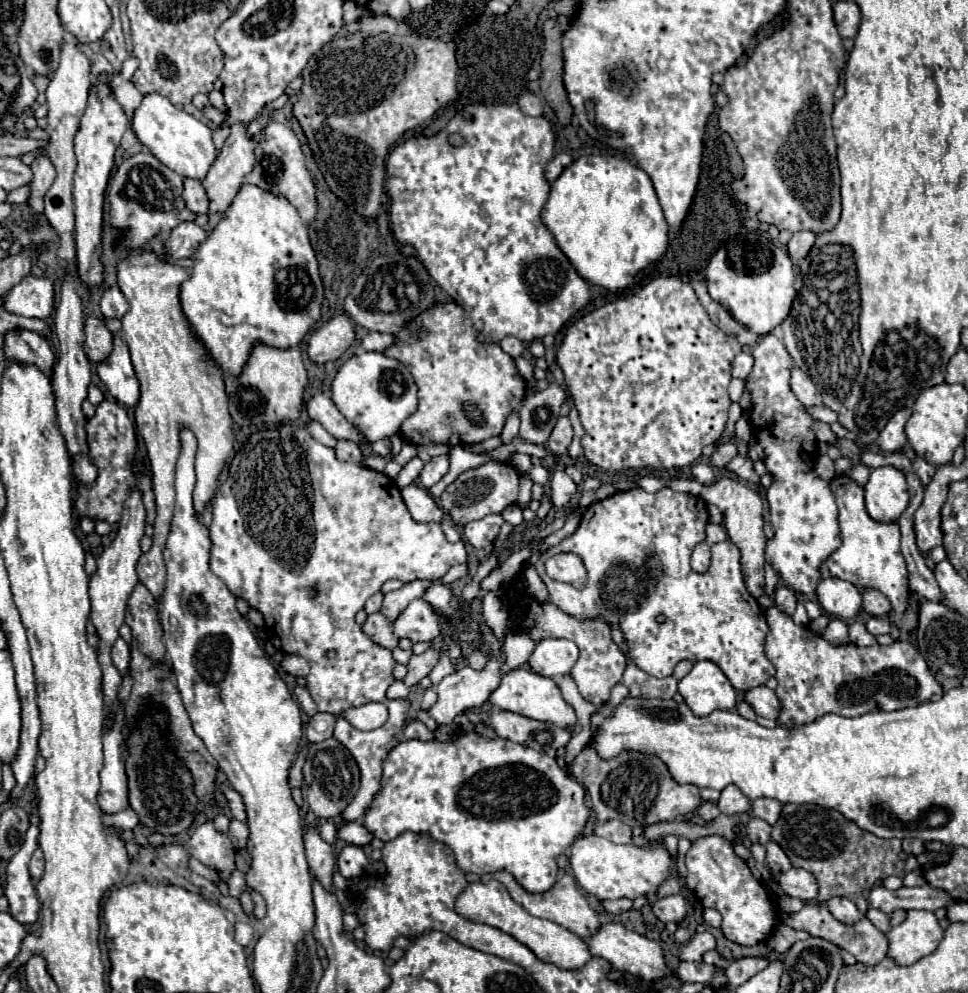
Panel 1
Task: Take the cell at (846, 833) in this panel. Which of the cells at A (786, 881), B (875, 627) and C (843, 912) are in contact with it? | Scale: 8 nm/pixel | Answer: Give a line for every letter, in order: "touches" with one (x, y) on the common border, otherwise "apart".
A: touches (814, 877)
B: apart
C: touches (848, 899)

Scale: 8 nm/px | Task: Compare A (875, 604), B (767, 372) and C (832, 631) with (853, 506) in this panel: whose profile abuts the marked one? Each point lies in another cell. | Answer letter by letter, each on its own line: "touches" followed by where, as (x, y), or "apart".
A: touches (882, 593)
B: touches (839, 530)
C: apart

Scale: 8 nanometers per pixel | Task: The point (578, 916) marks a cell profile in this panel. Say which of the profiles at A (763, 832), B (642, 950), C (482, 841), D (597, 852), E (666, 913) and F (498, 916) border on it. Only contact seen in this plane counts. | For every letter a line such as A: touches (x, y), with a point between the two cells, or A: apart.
A: apart
B: touches (594, 932)
C: touches (519, 883)
D: touches (577, 883)
E: apart
F: touches (531, 913)

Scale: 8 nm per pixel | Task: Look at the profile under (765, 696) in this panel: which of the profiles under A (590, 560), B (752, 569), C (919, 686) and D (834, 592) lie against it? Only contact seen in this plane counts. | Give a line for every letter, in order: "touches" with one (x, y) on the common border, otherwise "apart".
A: touches (753, 687)
B: apart
C: touches (779, 704)
D: apart

